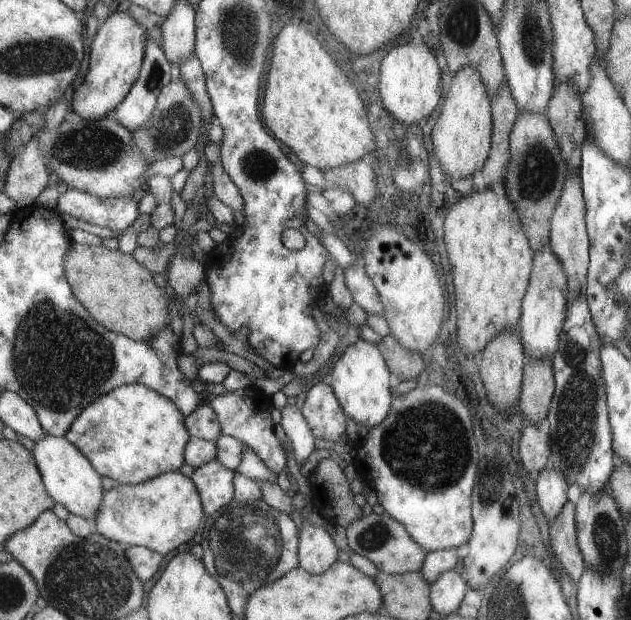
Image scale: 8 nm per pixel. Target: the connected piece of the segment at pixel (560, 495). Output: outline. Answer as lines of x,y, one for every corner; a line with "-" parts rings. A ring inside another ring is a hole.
543,468
535,476
536,501
549,524
566,504
568,486
564,476
555,469

